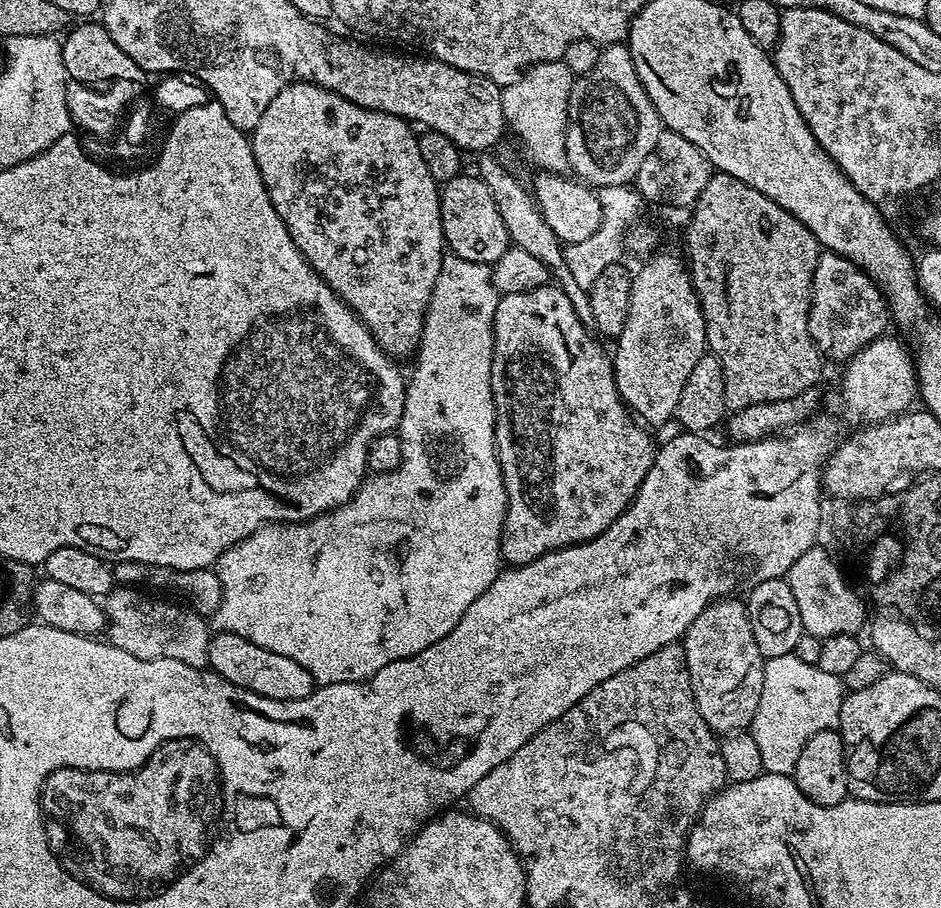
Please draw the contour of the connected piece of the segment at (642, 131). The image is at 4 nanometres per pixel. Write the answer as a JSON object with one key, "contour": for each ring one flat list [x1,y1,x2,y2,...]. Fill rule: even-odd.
{"contour":[[621,42,619,44,609,44,601,51,600,61,598,66,586,78,588,89,584,92,584,97,579,97,578,108,580,104,580,113,575,113,574,118,568,121,568,133,566,134,566,156,568,158,568,165,571,171,576,171,575,175,579,177,583,183,589,186,595,186,597,189,609,188,610,186,622,186,623,184,631,185,636,179,636,175,642,170,642,162,646,162,646,158,654,150,654,146,658,142,662,125,660,123,660,115,656,113,654,102,650,102,650,98,646,94,646,90,642,86,642,82,638,78,638,70,634,66,634,58,632,52,629,50,627,43]]}

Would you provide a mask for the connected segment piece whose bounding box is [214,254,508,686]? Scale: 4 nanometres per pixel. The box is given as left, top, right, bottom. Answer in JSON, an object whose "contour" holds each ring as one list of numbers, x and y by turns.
{"contour":[[451,254,445,255,436,289,432,291,432,300,428,303,424,317,424,331,418,341,420,365,407,381,404,393,404,416,400,419,398,429,400,468,384,472,373,480,372,477,365,479,351,500,331,512,323,512,313,520,298,524,265,524,233,548,225,550,214,568,223,591,221,605,214,615,214,624,216,622,215,627,219,631,245,636,256,646,274,650,274,654,283,654,285,658,294,658,298,666,302,666,316,679,317,685,323,686,354,682,354,678,367,682,374,674,378,674,378,670,382,670,382,666,417,656,422,650,434,646,434,642,446,638,446,634,450,634,450,630,460,624,462,614,470,610,470,602,482,595,502,571,500,535,504,533,504,519,508,513,508,491,496,453,496,398,492,390,492,355,496,349,492,323,496,321,500,298,501,293,496,290,489,265,466,262]]}

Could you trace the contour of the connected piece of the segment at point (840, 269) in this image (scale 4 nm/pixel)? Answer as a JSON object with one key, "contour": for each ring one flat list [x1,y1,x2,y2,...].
{"contour":[[821,251,812,283,812,310,808,314,808,329,821,353,829,361,847,362,885,335,889,331,888,324,890,308,880,285,845,256]]}

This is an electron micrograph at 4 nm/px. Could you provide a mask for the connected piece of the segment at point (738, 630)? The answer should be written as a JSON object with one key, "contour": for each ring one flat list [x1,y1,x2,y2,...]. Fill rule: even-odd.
{"contour":[[712,601,682,637,699,713,715,733,736,734,751,727,761,702,766,658,758,649,745,601]]}

